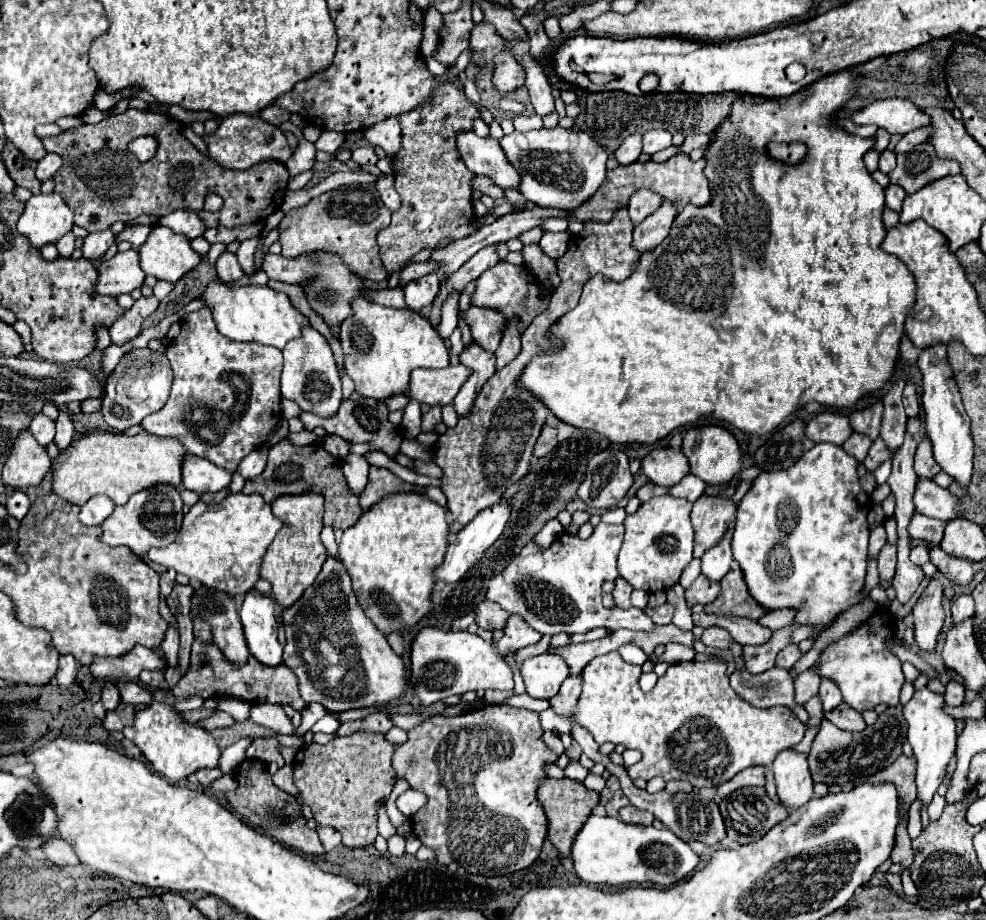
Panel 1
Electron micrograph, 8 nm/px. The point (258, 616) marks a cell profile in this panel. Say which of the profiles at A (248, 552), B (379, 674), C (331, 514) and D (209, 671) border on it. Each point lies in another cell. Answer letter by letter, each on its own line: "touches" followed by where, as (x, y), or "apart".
A: touches (246, 591)
B: touches (282, 653)
C: apart
D: touches (262, 662)

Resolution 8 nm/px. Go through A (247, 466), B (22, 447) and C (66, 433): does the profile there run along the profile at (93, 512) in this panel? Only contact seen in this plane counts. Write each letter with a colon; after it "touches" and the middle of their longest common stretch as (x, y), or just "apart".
A: apart
B: apart
C: apart

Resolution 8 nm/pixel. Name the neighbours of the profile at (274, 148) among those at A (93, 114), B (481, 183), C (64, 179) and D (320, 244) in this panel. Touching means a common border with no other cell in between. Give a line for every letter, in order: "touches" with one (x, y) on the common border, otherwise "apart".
A: apart
B: apart
C: touches (245, 168)
D: apart

